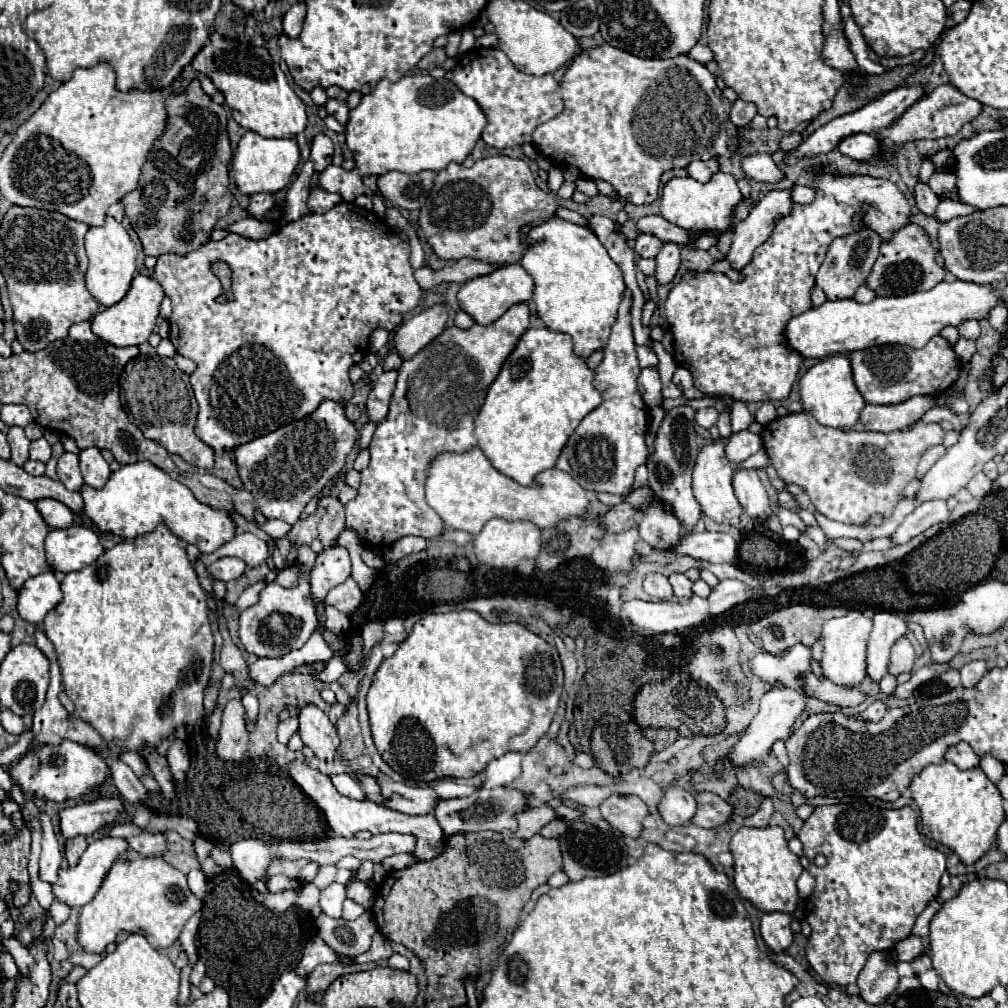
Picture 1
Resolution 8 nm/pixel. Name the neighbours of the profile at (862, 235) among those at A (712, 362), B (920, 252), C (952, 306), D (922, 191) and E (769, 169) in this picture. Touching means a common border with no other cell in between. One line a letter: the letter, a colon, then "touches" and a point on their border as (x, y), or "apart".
A: touches (827, 249)
B: touches (873, 263)
C: touches (840, 298)
D: apart
E: apart

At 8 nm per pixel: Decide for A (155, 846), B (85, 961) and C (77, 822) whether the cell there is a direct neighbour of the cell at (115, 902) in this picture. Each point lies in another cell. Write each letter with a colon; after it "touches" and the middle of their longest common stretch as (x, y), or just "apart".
A: touches (152, 856)
B: touches (90, 952)
C: apart

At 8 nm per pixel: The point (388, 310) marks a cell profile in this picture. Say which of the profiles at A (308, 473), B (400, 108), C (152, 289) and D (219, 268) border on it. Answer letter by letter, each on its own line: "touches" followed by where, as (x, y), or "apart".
A: touches (289, 423)
B: touches (376, 215)
C: touches (160, 284)
D: touches (218, 278)

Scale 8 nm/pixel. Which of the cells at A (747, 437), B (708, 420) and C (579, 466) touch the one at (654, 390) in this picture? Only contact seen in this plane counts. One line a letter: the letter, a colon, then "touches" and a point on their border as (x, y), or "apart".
A: apart
B: apart
C: touches (637, 384)

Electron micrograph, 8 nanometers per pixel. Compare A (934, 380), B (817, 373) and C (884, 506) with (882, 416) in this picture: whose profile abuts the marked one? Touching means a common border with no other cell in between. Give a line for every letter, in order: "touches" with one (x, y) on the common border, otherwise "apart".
A: touches (901, 402)
B: touches (860, 412)
C: touches (891, 431)

